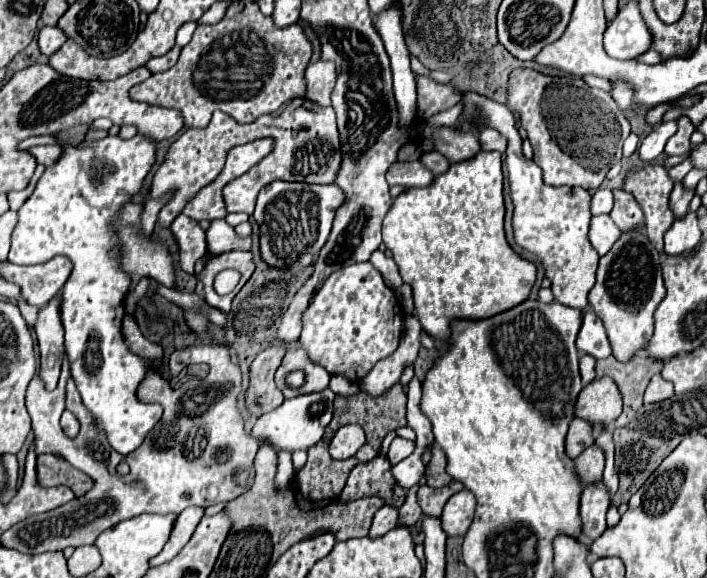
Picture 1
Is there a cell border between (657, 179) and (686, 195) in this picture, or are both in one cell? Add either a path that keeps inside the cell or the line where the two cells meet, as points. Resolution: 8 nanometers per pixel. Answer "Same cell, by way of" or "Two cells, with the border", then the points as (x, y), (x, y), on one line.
Two cells, with the border (675, 183), (672, 193), (669, 197), (669, 207), (670, 210), (673, 212), (675, 219)

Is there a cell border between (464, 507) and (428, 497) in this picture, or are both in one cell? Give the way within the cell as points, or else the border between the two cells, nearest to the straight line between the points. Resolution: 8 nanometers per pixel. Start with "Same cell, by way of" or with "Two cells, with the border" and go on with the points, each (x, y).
Two cells, with the border (440, 517), (442, 515), (442, 510), (444, 509), (446, 502), (454, 494), (457, 494), (461, 489), (464, 489)

